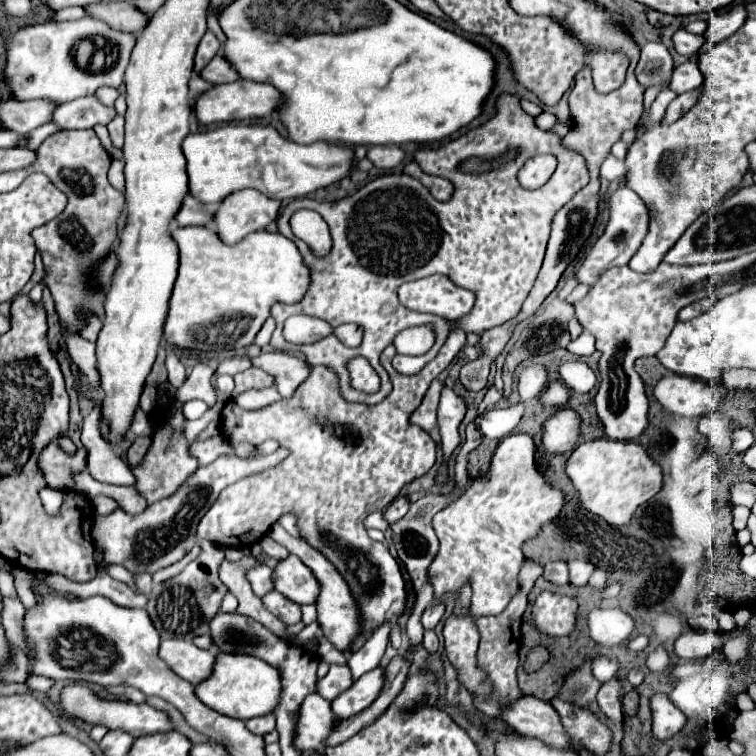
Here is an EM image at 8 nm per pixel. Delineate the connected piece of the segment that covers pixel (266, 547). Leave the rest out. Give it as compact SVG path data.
M268 535L262 537L258 543L260 543L264 555L270 555L270 557L274 557L274 559L284 559L284 557L288 557L288 551L286 551L282 545L278 545L274 539L270 539Z

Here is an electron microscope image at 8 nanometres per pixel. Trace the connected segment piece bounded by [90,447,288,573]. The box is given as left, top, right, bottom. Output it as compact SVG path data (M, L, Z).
M276 449L272 455L268 457L260 457L260 459L240 459L236 455L220 455L214 463L198 467L194 477L188 477L180 489L176 489L176 493L172 493L170 497L156 501L152 505L146 507L146 511L138 513L138 515L130 515L122 509L116 509L112 515L108 517L94 517L92 523L92 537L94 537L94 545L100 545L100 551L104 555L106 563L116 563L126 567L132 573L138 571L148 571L148 573L156 573L162 567L168 567L176 561L180 561L196 543L196 525L202 519L202 513L206 513L206 509L212 507L212 503L216 501L218 493L238 481L240 477L248 477L252 473L260 473L268 467L278 465L284 457L288 455L286 449Z

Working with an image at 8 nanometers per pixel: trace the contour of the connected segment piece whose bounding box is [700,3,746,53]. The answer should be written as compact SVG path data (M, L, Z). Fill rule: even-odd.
M738 3L734 5L728 13L716 15L708 21L708 31L706 31L706 45L700 49L700 53L708 51L712 45L724 41L730 37L734 31L740 29L740 25L746 21L746 5Z

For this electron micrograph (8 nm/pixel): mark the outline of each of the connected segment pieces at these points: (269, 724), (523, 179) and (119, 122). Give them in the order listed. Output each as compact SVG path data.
M268 713L268 715L262 715L262 717L252 717L246 721L246 727L256 733L256 735L264 735L264 733L270 733L274 727L276 727L276 721L274 721L274 715Z
M538 155L524 163L517 178L523 188L534 190L548 181L556 167L557 159L554 155Z
M116 115L110 125L108 125L108 131L110 131L110 139L114 143L114 147L122 147L124 145L124 117Z

